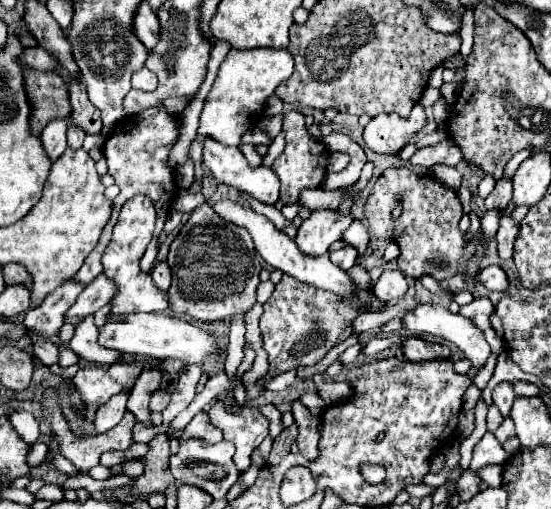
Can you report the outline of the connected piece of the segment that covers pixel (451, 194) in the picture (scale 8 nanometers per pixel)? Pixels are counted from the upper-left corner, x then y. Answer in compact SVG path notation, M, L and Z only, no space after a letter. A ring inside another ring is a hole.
M407 167L387 169L373 185L371 195L365 203L365 221L371 233L379 239L395 241L401 249L397 259L399 269L419 279L421 275L431 275L437 281L461 275L459 261L467 247L467 233L459 231L461 201L453 189L447 189L433 177L419 177ZM397 197L403 199L403 213L399 219L391 217Z

